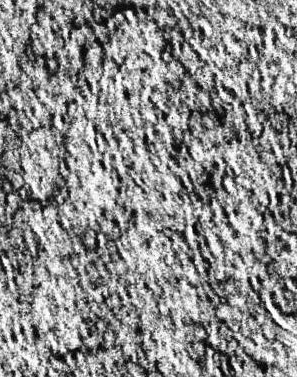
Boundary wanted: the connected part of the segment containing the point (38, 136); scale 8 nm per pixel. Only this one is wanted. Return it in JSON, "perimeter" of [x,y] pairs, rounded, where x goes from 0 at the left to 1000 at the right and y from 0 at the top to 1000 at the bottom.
{"perimeter":[[[138,334],[104,345],[91,366],[71,371],[64,424],[71,424],[71,462],[84,493],[98,499],[111,531],[165,531],[199,509],[199,488],[226,462],[226,440],[212,430],[212,366],[185,340]]]}

